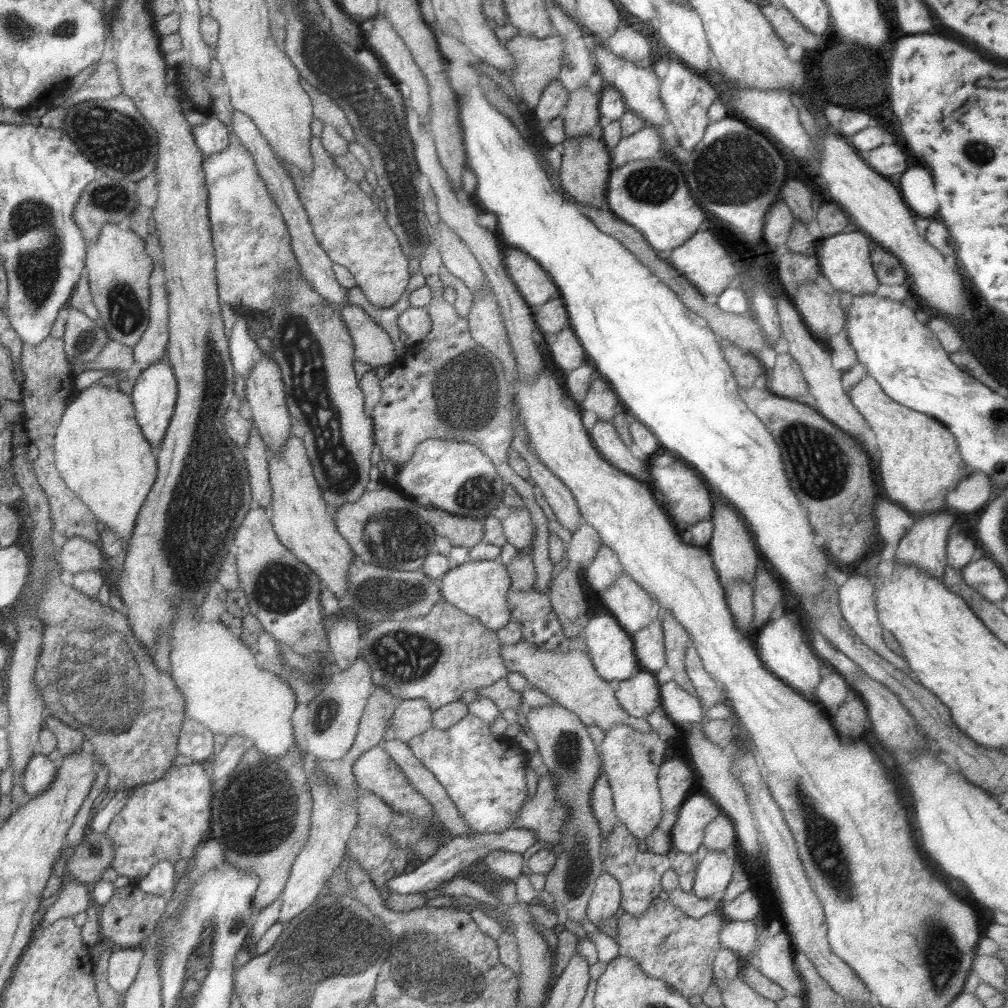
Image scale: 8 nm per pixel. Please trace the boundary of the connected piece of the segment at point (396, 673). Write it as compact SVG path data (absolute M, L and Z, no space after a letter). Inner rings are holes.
M435 602L425 616L407 616L403 620L385 620L373 626L365 626L359 640L359 656L371 668L371 680L375 686L385 686L399 700L427 700L429 708L435 712L455 700L461 700L461 692L487 688L497 680L505 678L509 672L499 658L501 644L493 630L485 628L477 618L465 614L449 602Z

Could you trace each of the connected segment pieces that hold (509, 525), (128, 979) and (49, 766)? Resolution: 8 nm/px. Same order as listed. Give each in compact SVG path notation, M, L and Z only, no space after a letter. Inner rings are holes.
M507 508L507 518L501 520L507 544L513 544L517 550L529 550L535 538L535 526L531 524L529 512L523 508Z
M111 948L109 966L107 966L107 984L121 998L125 990L135 982L139 972L139 962L143 958L143 948Z
M41 752L31 756L31 760L27 762L25 770L23 770L23 790L27 792L29 798L41 794L55 778L57 768L47 756L43 756Z

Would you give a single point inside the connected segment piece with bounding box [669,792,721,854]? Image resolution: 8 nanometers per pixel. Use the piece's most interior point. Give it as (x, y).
(697, 811)

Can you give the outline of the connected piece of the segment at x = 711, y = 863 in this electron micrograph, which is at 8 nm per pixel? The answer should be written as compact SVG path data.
M707 852L695 870L693 896L705 900L717 892L725 892L735 870L733 862L725 852Z

